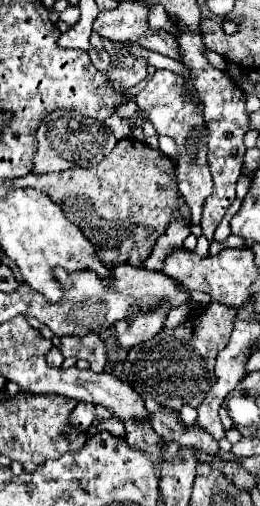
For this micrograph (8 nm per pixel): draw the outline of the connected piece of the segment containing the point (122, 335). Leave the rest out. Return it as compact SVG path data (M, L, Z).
M161 305L161 309L151 309L149 313L141 313L141 309L133 307L129 321L119 321L115 325L115 339L123 349L131 349L139 343L153 339L167 319L169 305Z

